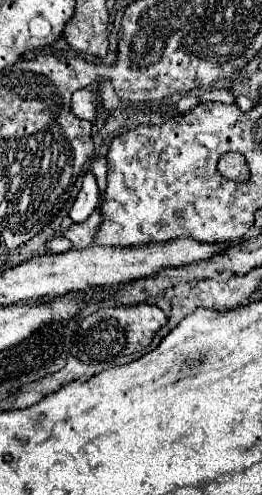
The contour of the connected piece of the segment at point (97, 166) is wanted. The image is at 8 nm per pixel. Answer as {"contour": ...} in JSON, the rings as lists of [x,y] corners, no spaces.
{"contour":[[[98,159],[92,163],[92,173],[96,175],[96,183],[100,191],[106,191],[106,159]]]}

